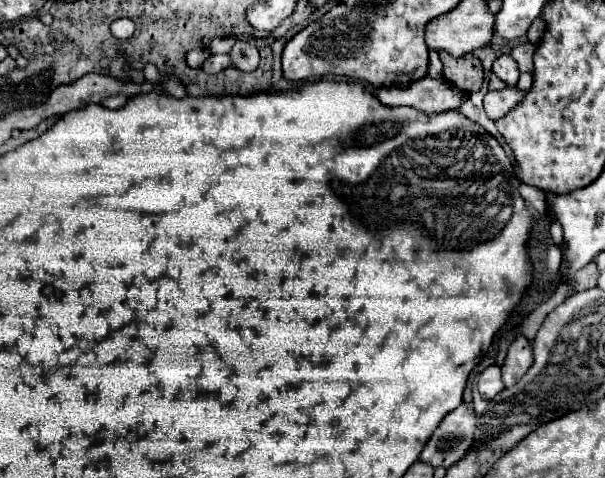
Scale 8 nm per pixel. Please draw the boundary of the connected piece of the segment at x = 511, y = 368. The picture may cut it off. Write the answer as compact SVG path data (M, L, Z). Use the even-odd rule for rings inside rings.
M518 336L506 354L506 360L502 364L502 382L506 388L514 386L532 366L532 350L530 350L530 342L524 336Z

